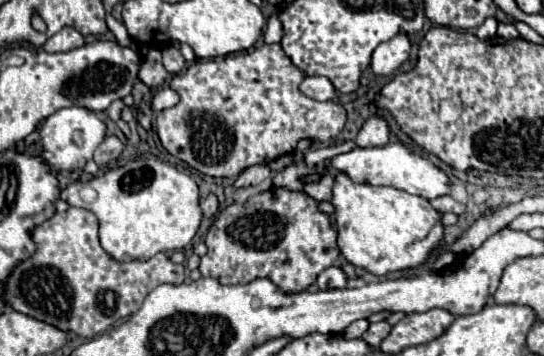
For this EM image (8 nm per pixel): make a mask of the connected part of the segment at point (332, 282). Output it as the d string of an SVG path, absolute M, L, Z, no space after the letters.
M329 266L327 270L323 270L323 274L319 274L317 286L319 286L321 290L345 288L345 286L347 286L347 276L345 276L345 272L341 270L341 266Z

